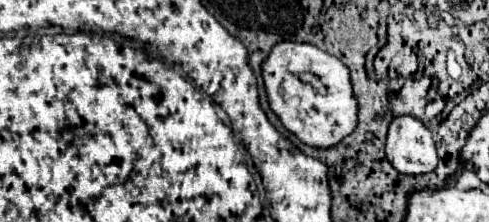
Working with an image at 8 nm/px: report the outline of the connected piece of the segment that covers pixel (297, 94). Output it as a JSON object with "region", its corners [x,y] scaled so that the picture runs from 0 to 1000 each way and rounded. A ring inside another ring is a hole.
{"region":[[[566,194],[550,239],[550,266],[534,284],[534,329],[558,509],[579,572],[624,653],[656,671],[681,662],[730,572],[730,455],[722,437],[714,311],[669,230],[656,230],[636,194]],[[636,365],[652,365],[665,392],[665,419],[636,383]]]}

